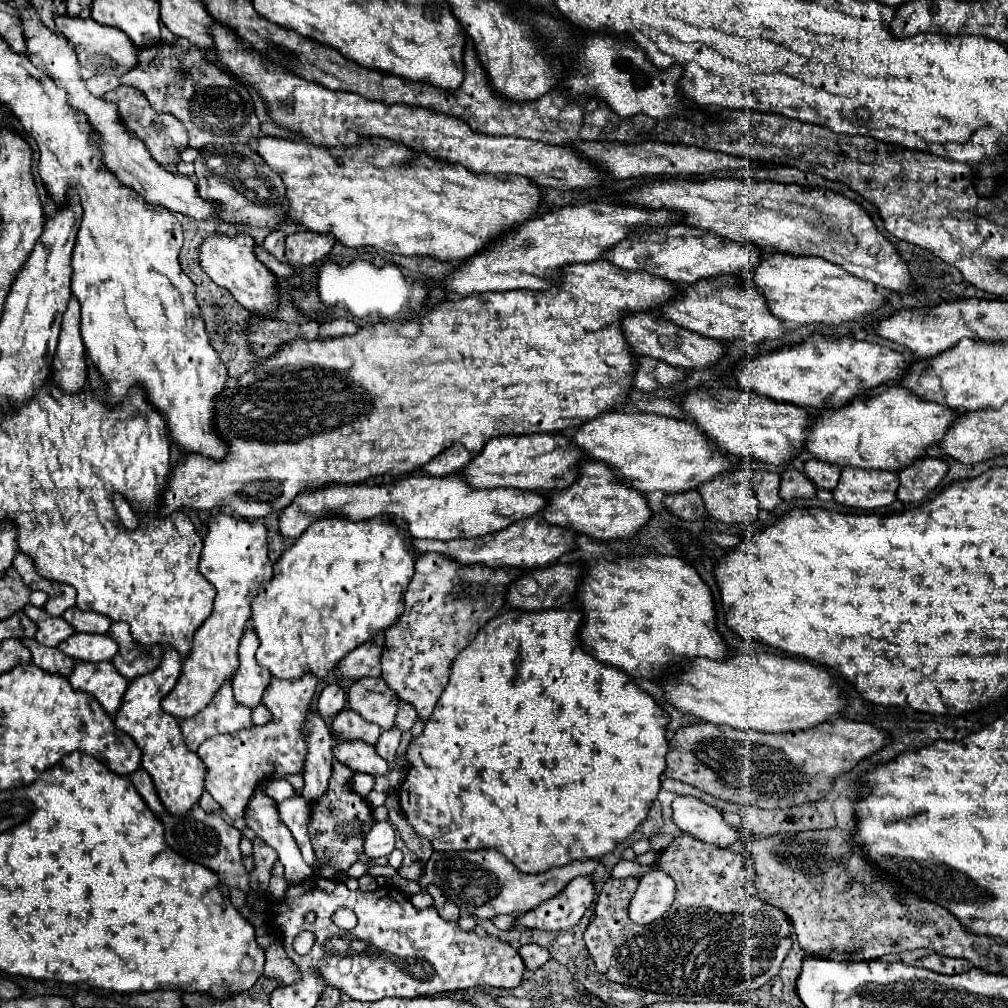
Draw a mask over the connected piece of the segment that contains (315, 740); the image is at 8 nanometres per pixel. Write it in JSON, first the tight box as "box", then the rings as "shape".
{"box":[303,712,335,800],"shape":[[[311,712],[311,722],[307,722],[307,762],[305,762],[305,788],[303,798],[307,800],[319,800],[329,786],[331,770],[333,770],[333,746],[335,740],[331,740],[331,732],[327,730],[327,724],[323,718],[319,718],[315,712]]]}

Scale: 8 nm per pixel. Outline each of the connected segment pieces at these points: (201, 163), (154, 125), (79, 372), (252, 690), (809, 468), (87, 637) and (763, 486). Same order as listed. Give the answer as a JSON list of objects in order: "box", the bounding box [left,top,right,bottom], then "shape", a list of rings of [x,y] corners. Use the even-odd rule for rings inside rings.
[{"box":[195,144,287,226],"shape":[[[247,144],[203,146],[195,160],[195,170],[199,196],[223,206],[223,222],[277,226],[283,220],[287,212],[285,186],[253,148],[247,150]]]},{"box":[103,86,187,166],"shape":[[[119,86],[107,94],[103,94],[103,100],[107,102],[115,102],[119,108],[119,116],[121,122],[139,138],[145,142],[147,150],[151,152],[151,156],[161,164],[161,166],[171,166],[179,162],[177,156],[177,148],[187,146],[187,130],[185,126],[177,120],[171,118],[171,114],[157,114],[155,110],[151,110],[147,98],[143,98],[143,94],[139,94],[139,90],[131,88],[131,86]]]},{"box":[53,298,87,392],"shape":[[[71,298],[67,312],[63,314],[59,346],[53,358],[53,378],[67,392],[83,390],[87,378],[87,364],[83,358],[85,348],[79,332],[79,312],[79,302]]]},{"box":[231,628,271,708],"shape":[[[247,628],[247,632],[241,638],[239,646],[239,670],[235,678],[231,680],[235,700],[247,708],[257,708],[263,702],[263,692],[271,682],[271,674],[267,670],[259,668],[255,660],[255,650],[259,646],[259,640],[255,638],[255,632]]]},{"box":[805,458,841,490],"shape":[[[811,458],[805,462],[805,474],[807,474],[807,478],[811,478],[811,482],[815,482],[817,488],[833,490],[839,482],[841,468],[837,464],[827,464],[823,460]]]},{"box":[57,632,119,662],"shape":[[[75,632],[57,648],[63,654],[83,662],[105,662],[111,660],[119,650],[117,642],[107,634],[103,636],[103,634],[81,634],[81,632]]]},{"box":[753,470,781,512],"shape":[[[755,470],[753,472],[753,490],[759,498],[761,510],[771,512],[781,502],[779,484],[781,484],[781,476],[775,472],[767,472],[767,470]]]}]

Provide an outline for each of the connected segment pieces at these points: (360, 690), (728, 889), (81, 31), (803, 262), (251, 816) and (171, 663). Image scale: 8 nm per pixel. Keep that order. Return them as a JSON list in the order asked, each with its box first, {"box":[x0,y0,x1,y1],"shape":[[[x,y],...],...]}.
[{"box":[349,678,397,730],"shape":[[[361,678],[349,688],[349,708],[383,730],[395,726],[397,694],[383,678]]]},{"box":[585,834,791,998],"shape":[[[683,834],[661,852],[659,866],[677,882],[677,898],[665,918],[651,926],[637,926],[627,916],[627,906],[637,890],[637,878],[617,880],[607,878],[595,904],[595,918],[585,930],[585,944],[595,960],[595,966],[611,982],[629,984],[641,990],[663,992],[671,996],[707,996],[725,998],[761,988],[779,974],[781,962],[791,950],[791,926],[785,912],[759,900],[755,874],[743,866],[743,860],[733,850],[723,850],[705,844],[689,834]]]},{"box":[55,16,139,76],"shape":[[[69,16],[55,18],[55,24],[57,24],[57,30],[67,40],[73,42],[75,54],[83,66],[93,66],[95,72],[113,72],[115,76],[123,76],[139,66],[139,50],[135,48],[131,38],[127,38],[127,34],[119,32],[117,28],[103,26],[93,18],[81,20],[81,18],[69,18]]]},{"box":[747,254,883,324],"shape":[[[767,254],[761,256],[761,262],[753,270],[747,270],[747,274],[753,274],[753,284],[761,288],[769,312],[785,322],[841,324],[843,320],[873,312],[883,304],[881,292],[871,282],[855,278],[815,256]]]},{"box":[245,790,313,884],"shape":[[[255,790],[245,810],[247,826],[279,854],[279,862],[285,866],[285,880],[289,884],[301,884],[313,876],[313,868],[301,858],[295,838],[277,814],[277,802]]]},{"box":[115,648,207,814],"shape":[[[167,648],[163,666],[159,666],[159,670],[153,670],[143,678],[135,678],[135,682],[129,684],[123,696],[123,704],[115,716],[115,726],[129,734],[141,748],[143,768],[151,774],[157,794],[169,814],[185,814],[191,810],[205,790],[207,776],[207,768],[201,758],[187,748],[179,722],[161,710],[161,700],[175,688],[181,676],[181,660],[183,658],[175,650]]]}]

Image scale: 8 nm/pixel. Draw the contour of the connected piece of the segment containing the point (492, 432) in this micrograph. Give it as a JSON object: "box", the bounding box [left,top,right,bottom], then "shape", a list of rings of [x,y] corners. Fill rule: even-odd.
{"box":[159,260,677,520],"shape":[[[595,260],[595,262],[587,262],[587,264],[571,264],[571,266],[563,266],[561,268],[561,278],[555,286],[547,288],[547,290],[509,290],[509,292],[483,292],[483,294],[475,294],[475,296],[467,296],[467,298],[461,298],[461,300],[445,300],[437,306],[433,306],[433,310],[429,310],[427,314],[419,314],[417,318],[417,324],[419,324],[419,334],[407,334],[407,326],[405,322],[409,320],[399,320],[399,322],[389,322],[389,320],[381,320],[381,322],[369,322],[367,326],[359,328],[357,334],[353,336],[335,336],[335,338],[315,338],[315,340],[305,340],[305,338],[297,338],[297,340],[291,340],[291,342],[285,342],[281,346],[277,346],[277,350],[267,358],[265,364],[257,366],[257,368],[251,368],[249,372],[245,372],[239,380],[237,380],[237,388],[231,390],[231,388],[223,388],[221,394],[217,394],[215,398],[215,416],[213,416],[213,422],[215,422],[215,432],[219,434],[219,438],[223,438],[223,442],[227,442],[227,454],[221,458],[221,460],[215,460],[215,458],[209,458],[209,456],[203,456],[203,454],[195,454],[195,452],[187,452],[177,464],[175,468],[171,470],[169,478],[167,478],[167,490],[163,492],[161,496],[161,504],[159,504],[159,518],[167,518],[169,514],[177,512],[177,510],[183,510],[183,508],[191,508],[191,510],[213,510],[213,508],[231,508],[235,514],[239,514],[241,518],[245,520],[255,520],[255,518],[261,518],[261,516],[267,516],[271,512],[279,512],[283,510],[285,506],[291,504],[291,500],[303,490],[303,488],[317,488],[317,486],[323,486],[323,484],[331,484],[331,482],[337,482],[337,484],[361,484],[365,482],[367,478],[371,476],[381,476],[381,474],[391,474],[391,476],[399,476],[399,474],[409,474],[413,472],[415,468],[423,466],[425,462],[429,462],[431,458],[435,458],[439,452],[443,452],[445,448],[449,448],[451,444],[459,442],[463,444],[471,454],[477,454],[481,450],[481,446],[493,438],[493,436],[509,436],[509,434],[535,434],[535,432],[569,432],[585,422],[589,422],[591,418],[599,416],[601,412],[607,412],[611,408],[615,408],[617,404],[621,404],[631,388],[631,376],[633,376],[633,352],[631,348],[627,346],[625,338],[623,338],[623,332],[621,332],[621,318],[627,316],[629,312],[637,312],[637,310],[655,310],[657,306],[661,306],[667,298],[675,296],[677,288],[675,284],[671,282],[663,282],[663,278],[655,278],[651,274],[643,274],[643,272],[627,272],[627,270],[619,270],[617,266],[611,266],[607,260]]]}

